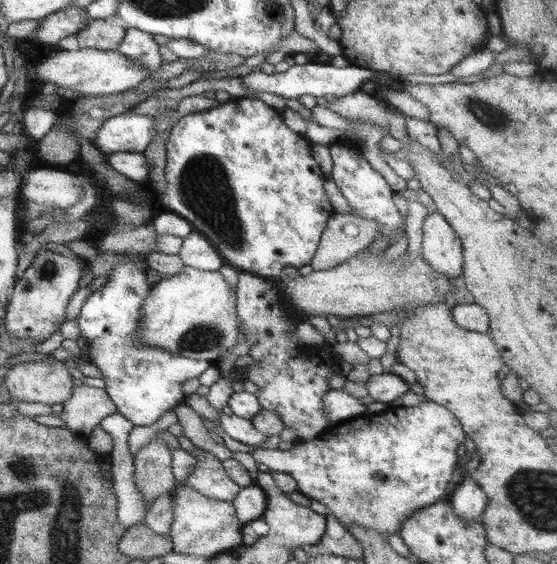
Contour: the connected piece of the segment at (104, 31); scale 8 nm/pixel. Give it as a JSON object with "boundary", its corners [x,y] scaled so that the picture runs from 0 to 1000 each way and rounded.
{"boundary":[[[187,34],[165,35],[138,60],[142,87],[208,89],[224,66],[226,50]]]}

